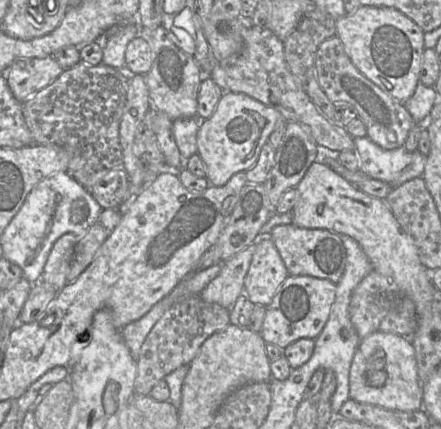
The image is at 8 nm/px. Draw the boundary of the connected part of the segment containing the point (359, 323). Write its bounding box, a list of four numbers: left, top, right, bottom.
[349,269,417,339]

